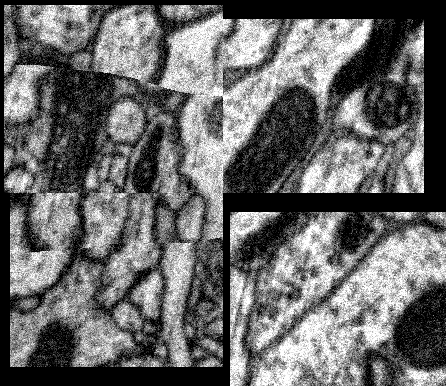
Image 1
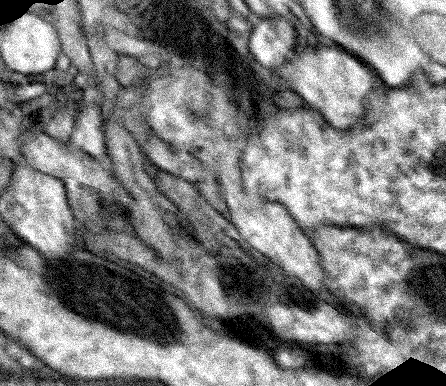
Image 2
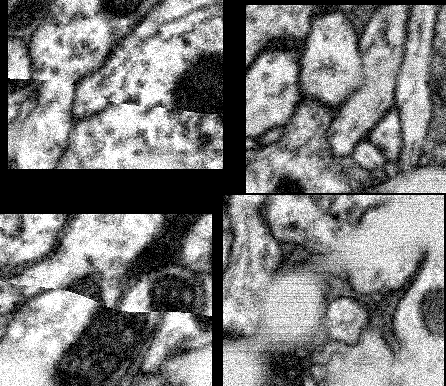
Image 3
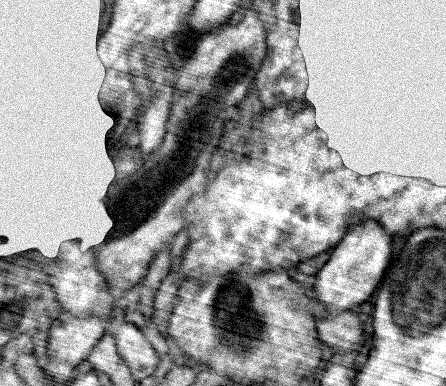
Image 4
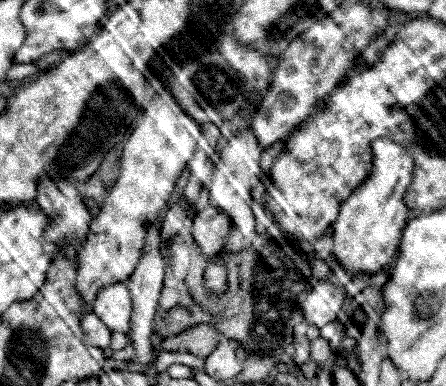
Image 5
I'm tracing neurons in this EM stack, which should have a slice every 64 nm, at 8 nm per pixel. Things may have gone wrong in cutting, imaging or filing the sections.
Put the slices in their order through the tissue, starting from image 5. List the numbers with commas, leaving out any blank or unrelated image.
5, 1, 3, 2, 4

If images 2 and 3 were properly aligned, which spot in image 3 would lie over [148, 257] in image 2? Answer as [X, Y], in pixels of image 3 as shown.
[147, 375]

